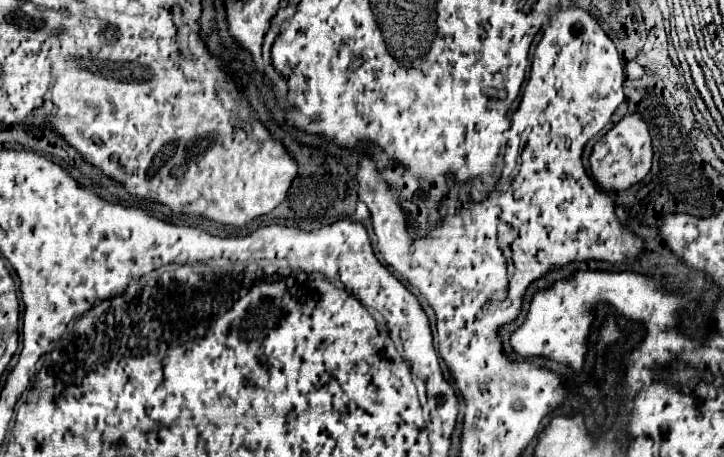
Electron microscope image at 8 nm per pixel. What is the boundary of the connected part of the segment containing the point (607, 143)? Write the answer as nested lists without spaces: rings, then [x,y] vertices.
[[[636,114],[624,116],[612,130],[608,130],[594,146],[590,156],[590,166],[596,182],[610,192],[630,188],[632,184],[640,182],[650,166],[652,166],[652,138],[648,134],[648,126]]]

